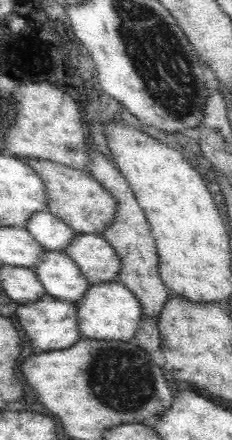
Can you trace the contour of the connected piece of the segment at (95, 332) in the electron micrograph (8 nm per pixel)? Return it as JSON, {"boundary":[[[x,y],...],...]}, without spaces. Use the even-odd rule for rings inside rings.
{"boundary":[[[117,279],[89,285],[87,292],[79,301],[74,302],[78,309],[80,338],[96,338],[96,340],[117,340],[128,342],[137,332],[140,324],[141,308],[138,299],[127,286]]]}

